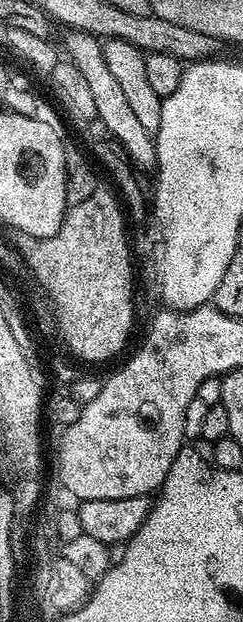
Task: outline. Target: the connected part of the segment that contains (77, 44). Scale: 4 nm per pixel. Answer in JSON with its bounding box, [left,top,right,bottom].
[64,30,157,172]

